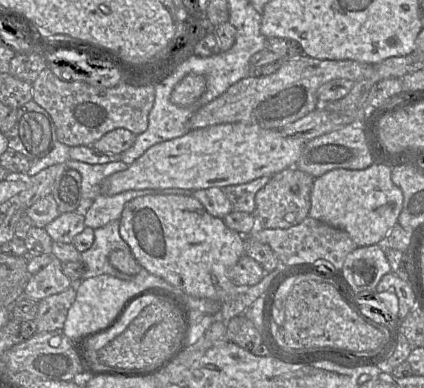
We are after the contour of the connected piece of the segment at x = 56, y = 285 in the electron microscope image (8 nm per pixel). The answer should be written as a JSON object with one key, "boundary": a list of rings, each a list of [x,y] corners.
{"boundary":[[[54,256],[46,267],[30,277],[23,296],[40,301],[69,288],[71,280],[62,272],[61,264],[62,262]]]}

